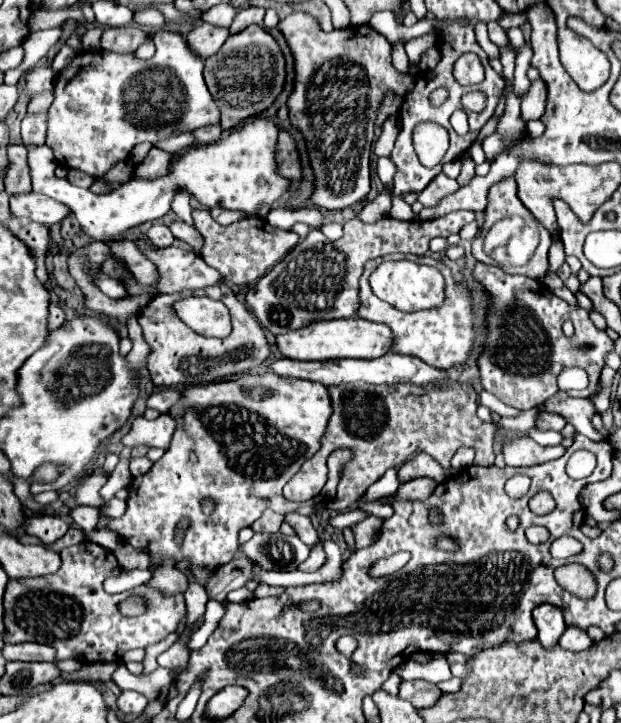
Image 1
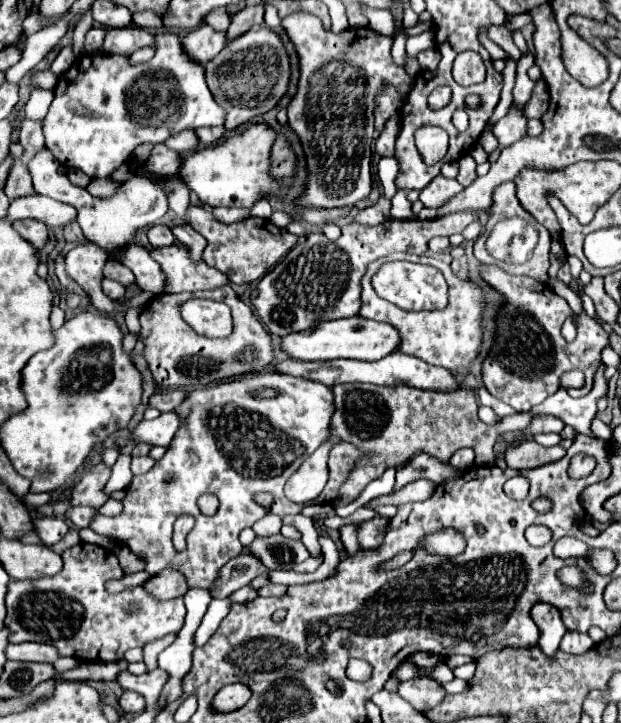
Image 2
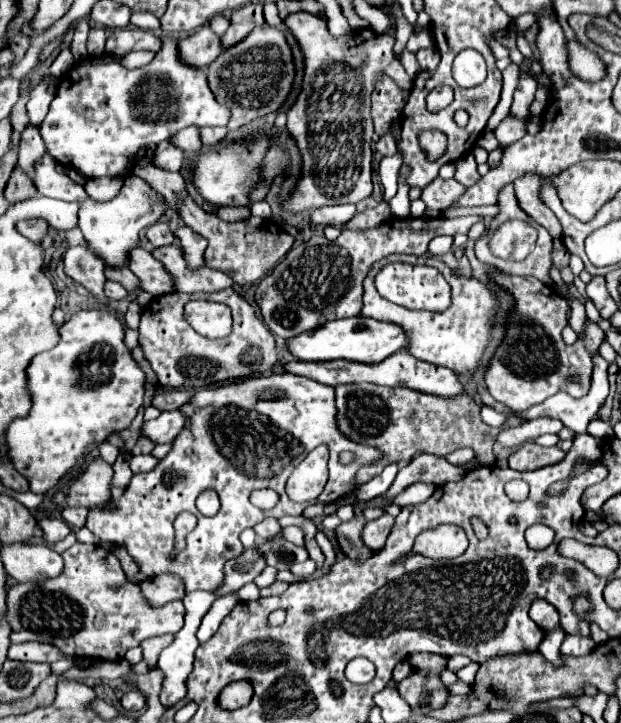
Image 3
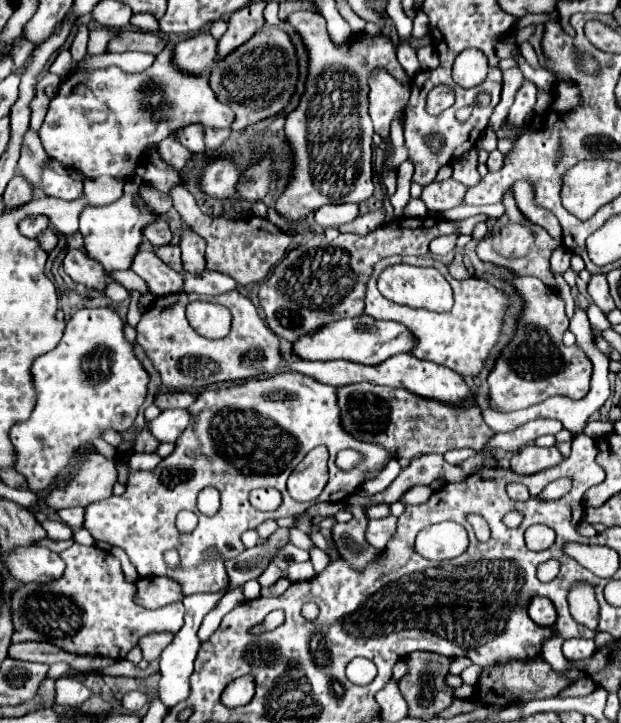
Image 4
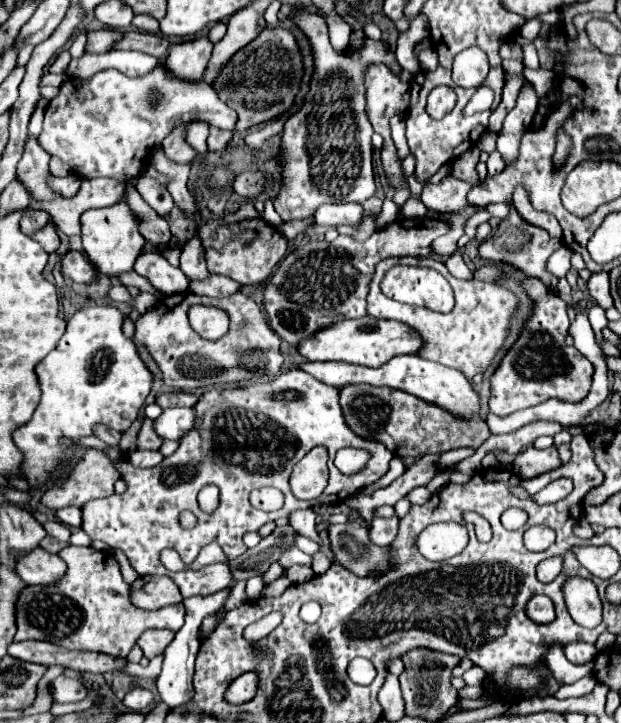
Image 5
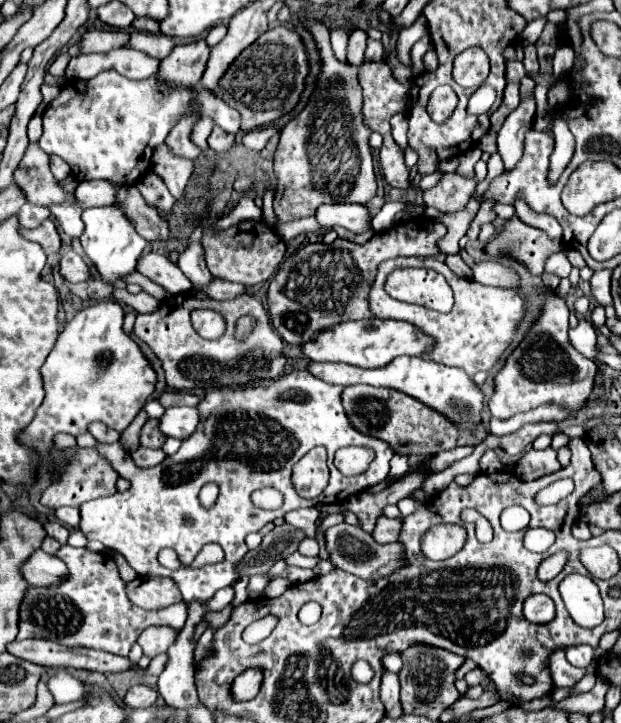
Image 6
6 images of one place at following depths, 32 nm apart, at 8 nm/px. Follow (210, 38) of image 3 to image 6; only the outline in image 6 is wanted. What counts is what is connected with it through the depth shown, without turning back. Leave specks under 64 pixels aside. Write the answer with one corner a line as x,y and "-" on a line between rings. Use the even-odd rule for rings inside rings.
204,40
176,46
168,58
160,62
160,84
176,84
178,88
196,88
204,74
210,50

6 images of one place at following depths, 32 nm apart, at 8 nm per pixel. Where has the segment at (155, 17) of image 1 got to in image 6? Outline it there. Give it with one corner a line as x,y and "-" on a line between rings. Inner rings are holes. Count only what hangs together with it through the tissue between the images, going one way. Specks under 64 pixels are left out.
136,18
132,22
134,30
136,32
150,32
150,34
160,34
160,28
158,28
158,22
152,20
152,18

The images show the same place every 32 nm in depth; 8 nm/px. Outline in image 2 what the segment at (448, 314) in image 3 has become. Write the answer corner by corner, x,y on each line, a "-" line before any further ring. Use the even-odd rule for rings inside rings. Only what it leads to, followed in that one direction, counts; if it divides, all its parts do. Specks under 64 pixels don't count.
408,254
410,262
432,264
432,266
436,264
438,270
444,274
448,286
450,286
450,304
446,306
446,310
408,312
408,310
402,310
402,308
386,302
386,300
382,300
380,296
376,296
376,292
372,288
372,276
376,274
376,268
380,268
380,264
384,264
386,260
402,260
402,256
380,258
380,260
376,260
376,262
372,262
368,266
368,272
362,278
362,308
360,308
360,316
392,324
400,332
400,336
402,336
400,350
406,352
406,354
412,354
412,356
428,362
428,364
442,366
442,368
448,368
448,370
466,370
466,368
470,368
472,362
474,362
474,358
478,358
478,354
480,354
482,336
484,336
484,330
482,330
482,312
486,308
486,302
484,302
482,288
476,282
460,280
458,276
454,276
454,272
450,270
450,266
444,264
438,258

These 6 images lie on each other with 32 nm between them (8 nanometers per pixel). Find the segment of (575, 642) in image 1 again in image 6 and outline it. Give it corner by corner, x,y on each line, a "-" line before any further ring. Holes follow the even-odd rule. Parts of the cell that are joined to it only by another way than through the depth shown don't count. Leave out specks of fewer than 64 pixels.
574,646
566,650
568,662
578,668
588,668
592,662
592,656
594,656
594,650
590,646

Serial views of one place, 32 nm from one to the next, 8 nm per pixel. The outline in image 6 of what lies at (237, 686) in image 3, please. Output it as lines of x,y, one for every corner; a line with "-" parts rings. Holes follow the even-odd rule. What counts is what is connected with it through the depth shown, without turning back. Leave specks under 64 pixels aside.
248,668
242,674
236,676
234,684
232,684
232,696
236,700
250,700
256,696
256,692
260,692
262,686
262,670
260,668

